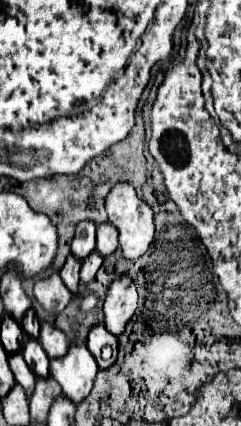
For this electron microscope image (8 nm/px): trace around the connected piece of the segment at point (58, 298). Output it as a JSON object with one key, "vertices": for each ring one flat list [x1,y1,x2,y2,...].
{"vertices":[[54,274,46,280,36,282,34,298,50,316,54,316,68,306,68,298,72,298,72,294,66,290,66,286,62,286,60,276]]}

